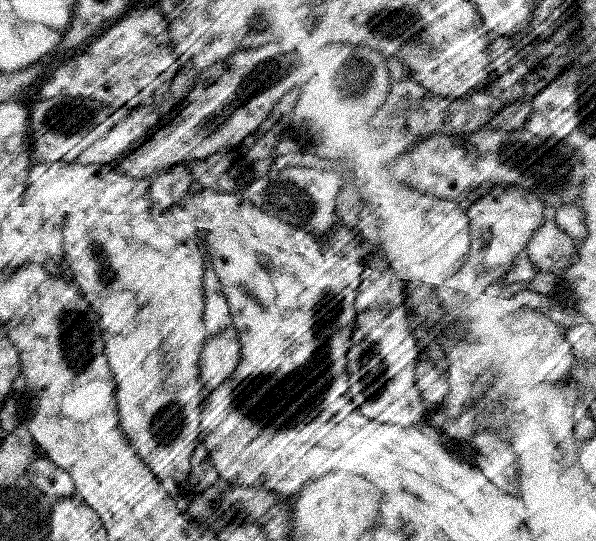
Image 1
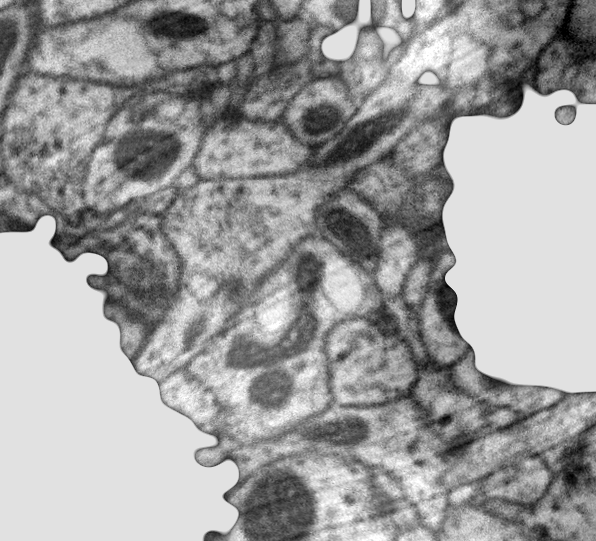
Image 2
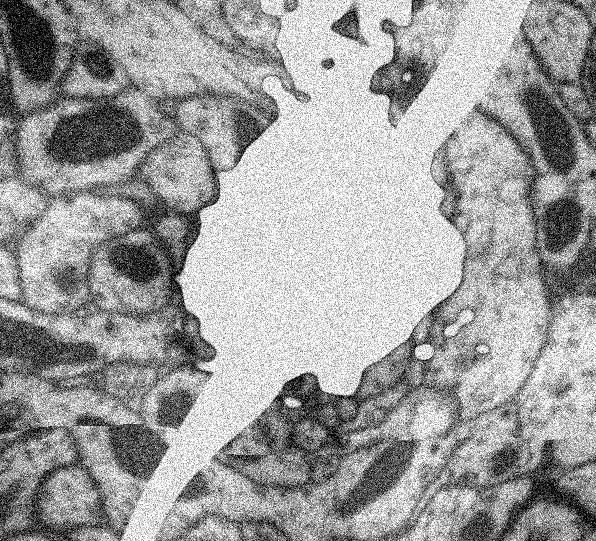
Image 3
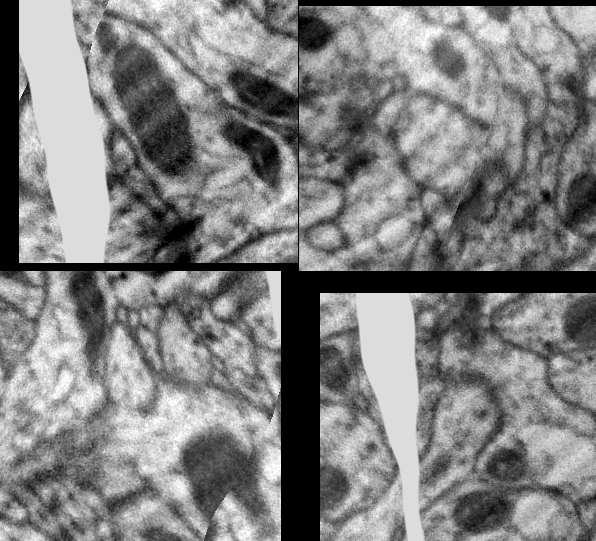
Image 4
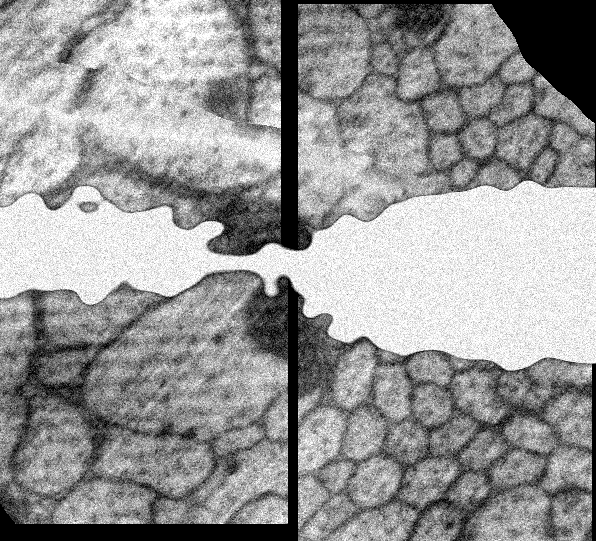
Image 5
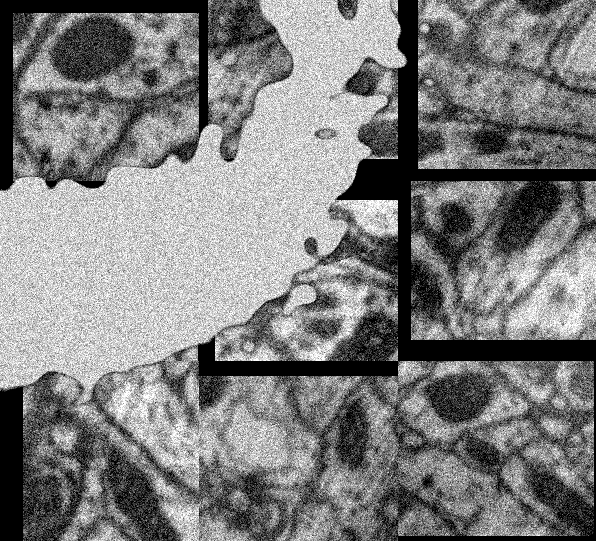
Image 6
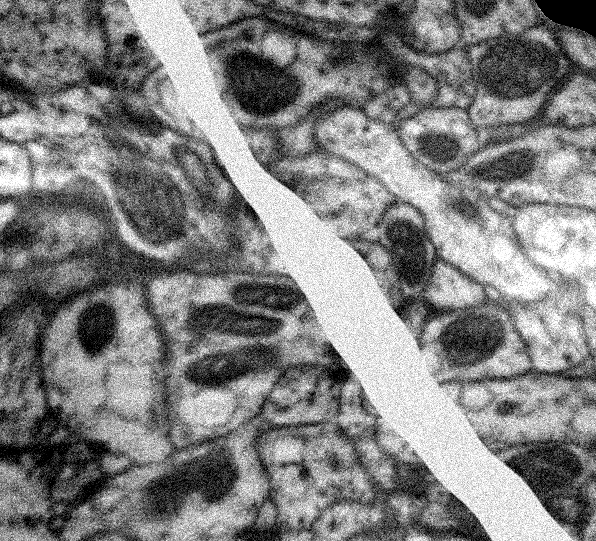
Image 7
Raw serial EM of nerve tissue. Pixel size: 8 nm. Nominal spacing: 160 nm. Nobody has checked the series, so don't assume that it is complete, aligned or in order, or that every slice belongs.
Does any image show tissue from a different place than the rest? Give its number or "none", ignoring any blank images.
5

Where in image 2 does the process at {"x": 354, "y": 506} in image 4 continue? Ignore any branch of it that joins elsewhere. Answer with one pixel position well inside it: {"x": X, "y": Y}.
{"x": 320, "y": 110}

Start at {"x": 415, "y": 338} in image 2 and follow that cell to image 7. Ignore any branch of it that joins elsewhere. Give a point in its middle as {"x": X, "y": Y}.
{"x": 403, "y": 230}

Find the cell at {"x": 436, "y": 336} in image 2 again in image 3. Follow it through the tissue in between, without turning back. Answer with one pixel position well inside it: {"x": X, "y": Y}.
{"x": 53, "y": 278}

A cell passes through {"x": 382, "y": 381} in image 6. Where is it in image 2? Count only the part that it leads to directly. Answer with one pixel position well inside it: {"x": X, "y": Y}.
{"x": 369, "y": 367}

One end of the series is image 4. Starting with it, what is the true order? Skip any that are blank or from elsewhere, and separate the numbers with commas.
4, 1, 3, 6, 7, 2

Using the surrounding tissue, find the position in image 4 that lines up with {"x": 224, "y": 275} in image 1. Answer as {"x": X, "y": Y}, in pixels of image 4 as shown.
{"x": 145, "y": 189}

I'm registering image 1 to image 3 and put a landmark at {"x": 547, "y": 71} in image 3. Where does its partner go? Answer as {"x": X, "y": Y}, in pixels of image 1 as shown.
{"x": 87, "y": 521}

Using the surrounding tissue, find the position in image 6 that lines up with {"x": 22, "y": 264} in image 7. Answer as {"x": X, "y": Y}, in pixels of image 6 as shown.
{"x": 112, "y": 398}

